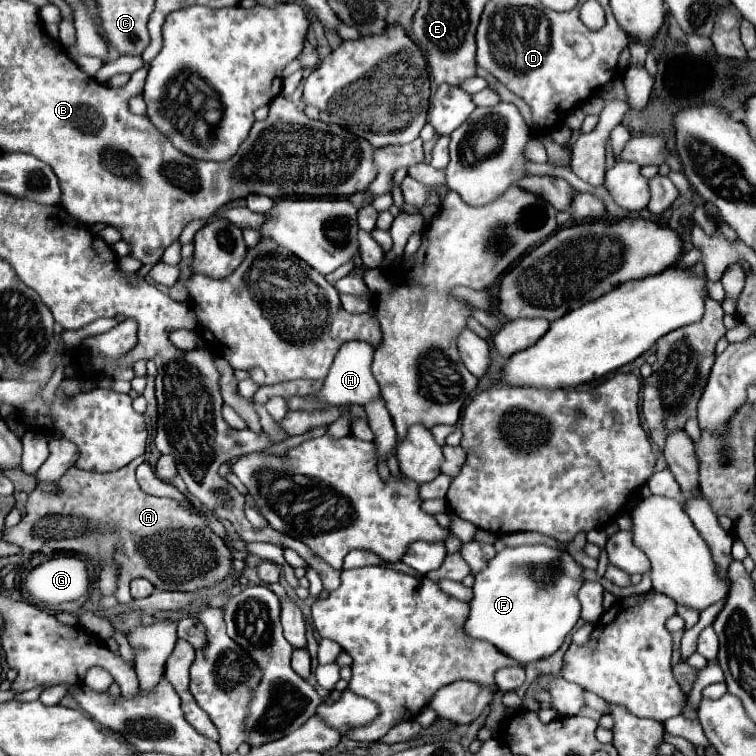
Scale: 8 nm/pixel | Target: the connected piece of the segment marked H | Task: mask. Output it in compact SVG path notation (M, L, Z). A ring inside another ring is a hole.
M349 341L344 343L335 355L335 361L329 369L329 375L323 383L323 387L315 393L315 397L327 405L367 405L381 397L379 385L371 373L371 359L373 359L372 345L367 345L364 341Z

